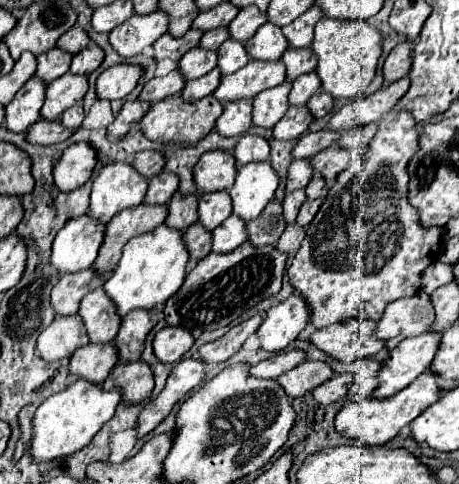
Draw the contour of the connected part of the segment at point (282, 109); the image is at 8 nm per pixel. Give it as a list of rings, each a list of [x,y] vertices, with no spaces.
[[[284,81],[272,89],[260,91],[254,97],[254,125],[274,127],[282,115],[288,111],[288,91],[292,83]]]

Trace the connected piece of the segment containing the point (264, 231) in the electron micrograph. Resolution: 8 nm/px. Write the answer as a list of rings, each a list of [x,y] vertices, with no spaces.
[[[272,201],[264,207],[264,211],[248,221],[248,241],[254,245],[270,245],[276,243],[278,237],[286,229],[286,219],[282,213],[282,201]]]

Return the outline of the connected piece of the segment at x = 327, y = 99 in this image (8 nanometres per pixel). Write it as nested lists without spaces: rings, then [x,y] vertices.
[[[318,91],[318,93],[316,93],[314,97],[310,97],[310,101],[308,101],[308,109],[310,109],[310,113],[312,113],[316,119],[328,115],[328,113],[332,111],[332,107],[334,107],[334,97],[328,95],[328,93],[324,93],[324,91]]]

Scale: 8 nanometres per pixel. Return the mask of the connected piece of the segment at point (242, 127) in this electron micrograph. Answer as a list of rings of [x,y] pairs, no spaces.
[[[252,99],[224,103],[224,113],[216,121],[216,131],[224,137],[242,135],[252,125]]]

